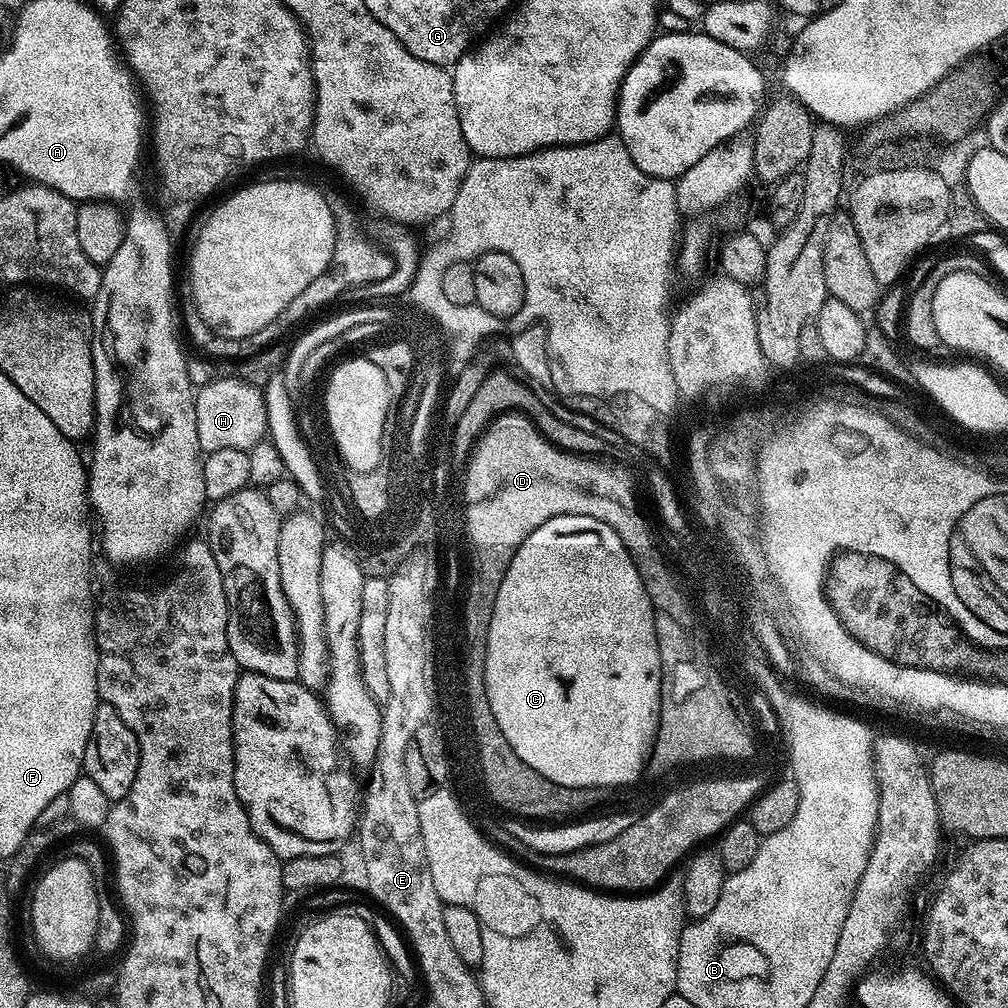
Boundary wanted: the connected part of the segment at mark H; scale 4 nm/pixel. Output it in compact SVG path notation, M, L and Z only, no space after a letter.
M223 378L209 382L195 393L196 423L201 453L231 448L250 449L269 435L266 402L261 389L239 378Z

